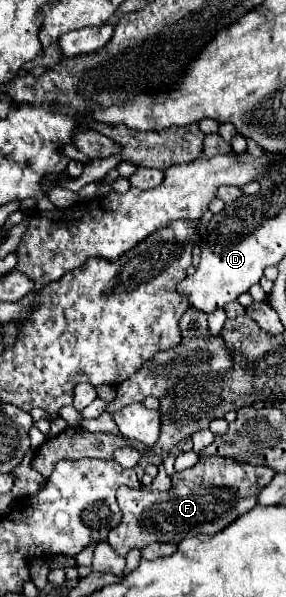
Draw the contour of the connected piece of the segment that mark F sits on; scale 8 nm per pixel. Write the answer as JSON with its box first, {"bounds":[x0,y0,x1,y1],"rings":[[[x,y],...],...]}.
{"bounds":[107,456,259,556],"rings":[[[201,456],[193,468],[171,476],[173,488],[169,492],[133,490],[121,486],[117,490],[117,502],[121,506],[123,520],[109,532],[107,542],[117,554],[127,556],[129,550],[141,550],[153,542],[179,544],[183,538],[197,534],[213,536],[257,504],[257,472],[259,468],[251,468],[247,464],[233,464],[233,460],[221,460],[217,456]]]}

